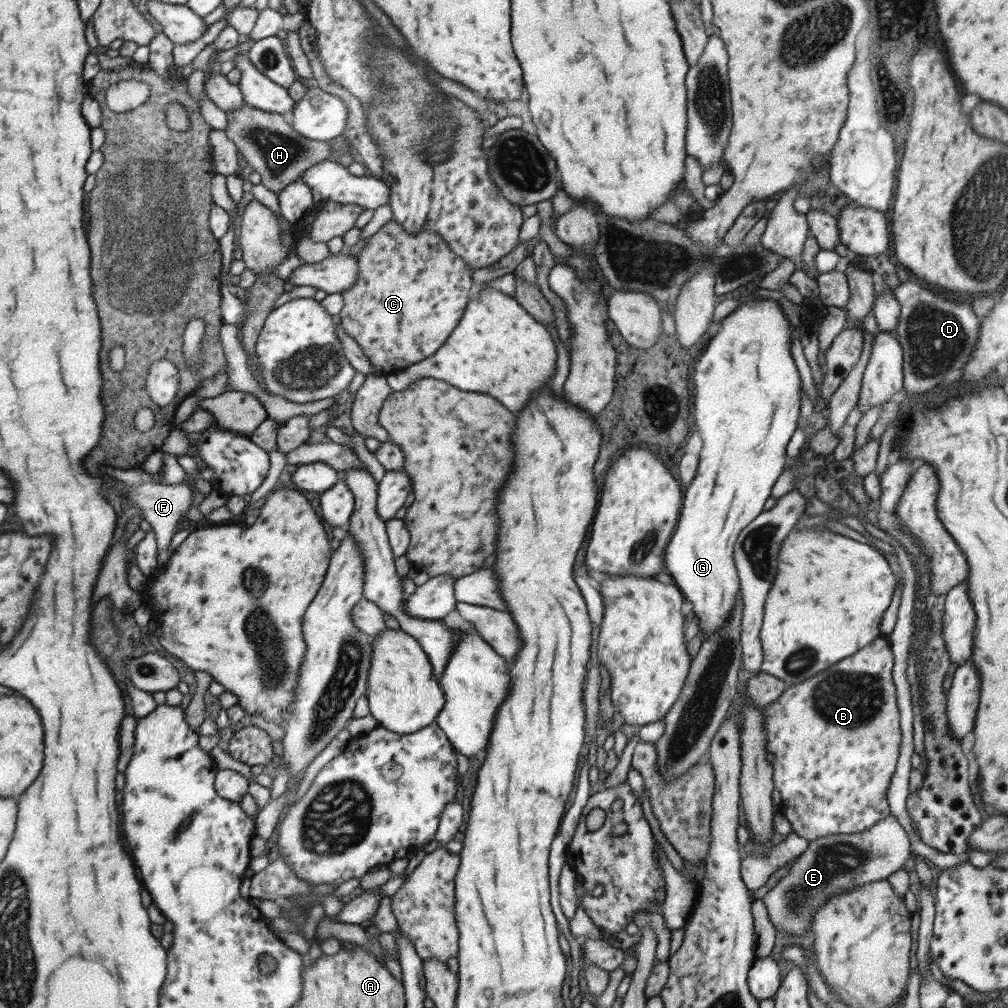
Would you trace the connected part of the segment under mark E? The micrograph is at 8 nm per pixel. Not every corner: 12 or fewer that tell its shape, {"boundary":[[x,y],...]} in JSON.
{"boundary":[[889,816],[811,840],[761,898],[769,923],[809,932],[839,891],[886,879],[910,856]]}

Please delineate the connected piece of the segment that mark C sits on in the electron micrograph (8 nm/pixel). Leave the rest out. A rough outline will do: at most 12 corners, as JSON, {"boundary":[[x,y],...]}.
{"boundary":[[391,218],[337,315],[375,375],[431,356],[475,287]]}

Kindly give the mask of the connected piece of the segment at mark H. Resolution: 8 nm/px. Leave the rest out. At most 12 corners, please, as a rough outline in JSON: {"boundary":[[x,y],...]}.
{"boundary":[[246,104],[225,136],[246,170],[279,194],[319,162],[328,141],[293,131],[288,115]]}

